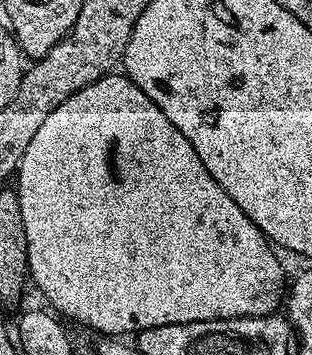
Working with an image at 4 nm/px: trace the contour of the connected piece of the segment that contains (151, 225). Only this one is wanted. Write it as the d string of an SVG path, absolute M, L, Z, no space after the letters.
M111 73L103 79L97 79L92 85L72 93L72 97L68 97L68 101L64 101L56 109L52 109L44 125L40 125L36 137L32 137L28 149L24 149L24 157L16 172L17 179L16 192L24 233L27 234L28 275L32 283L34 279L35 285L42 290L43 297L51 303L49 306L63 320L71 319L82 327L91 327L92 330L99 331L97 334L102 337L130 337L144 329L160 325L272 315L283 306L284 283L282 287L279 252L262 231L256 229L252 221L248 221L244 209L240 209L240 205L236 205L236 201L232 201L232 197L228 197L224 189L220 189L208 169L204 169L188 137L184 137L184 133L180 133L180 129L176 129L176 125L172 125L172 121L168 121L168 117L164 117L162 110L150 100L148 93L141 91L125 74Z

